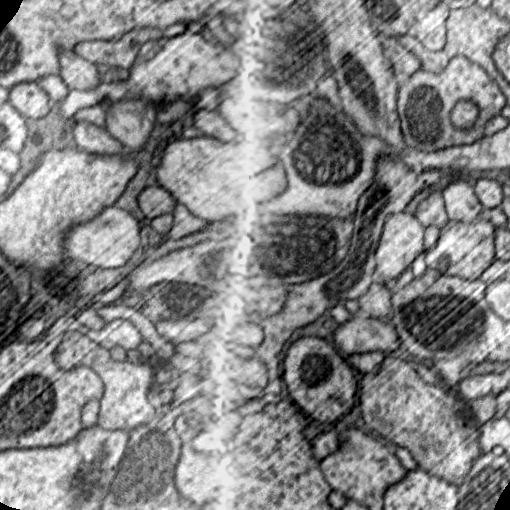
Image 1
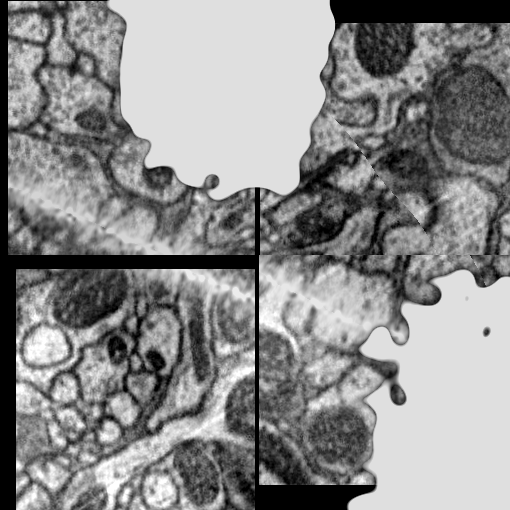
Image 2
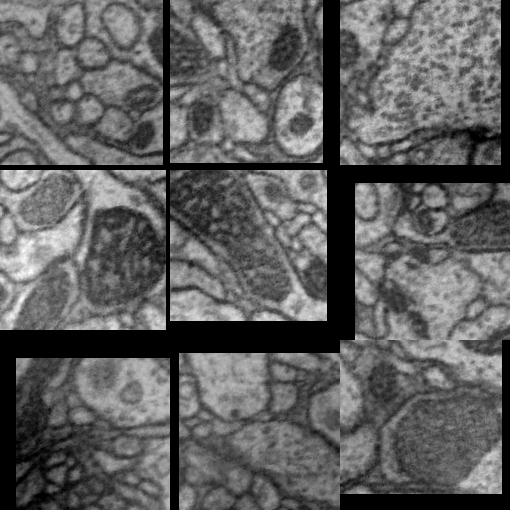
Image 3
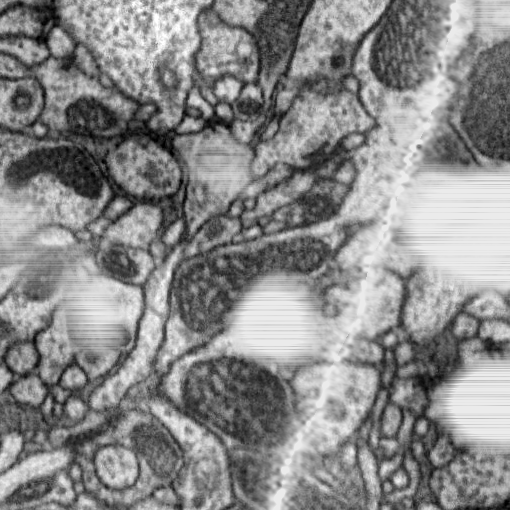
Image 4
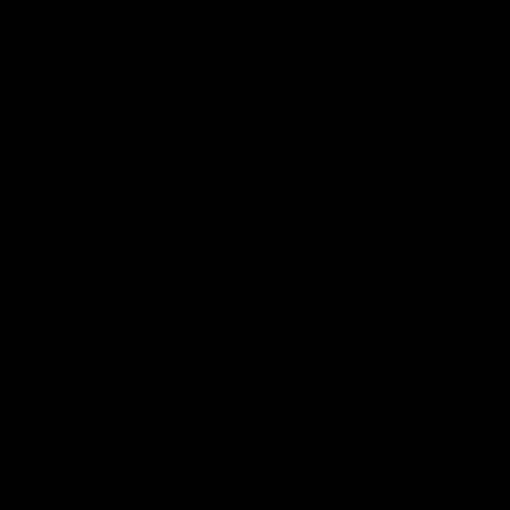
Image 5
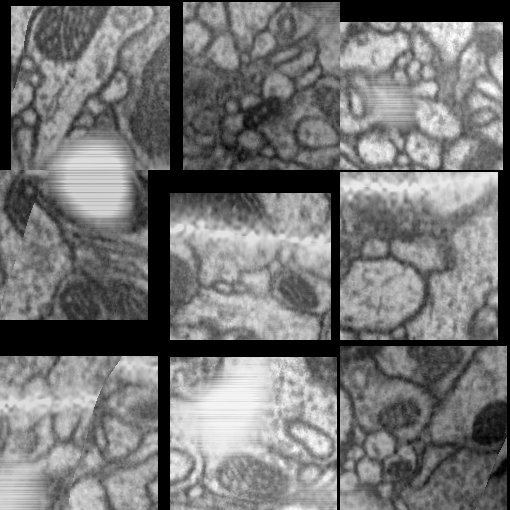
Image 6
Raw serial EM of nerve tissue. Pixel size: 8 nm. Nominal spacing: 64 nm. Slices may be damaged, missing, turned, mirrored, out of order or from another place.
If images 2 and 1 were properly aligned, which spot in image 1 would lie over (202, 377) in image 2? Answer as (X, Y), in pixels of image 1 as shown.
(377, 200)

